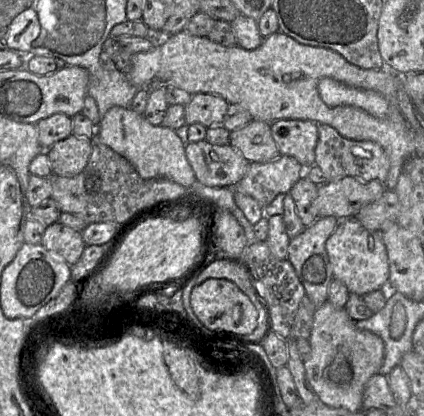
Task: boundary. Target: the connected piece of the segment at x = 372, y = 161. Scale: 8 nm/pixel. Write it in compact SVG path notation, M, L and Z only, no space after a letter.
M318 124L315 165L320 167L328 182L336 181L346 176L362 178L365 181L379 180L384 182L390 168L389 158L379 144L373 141L347 139L327 124Z

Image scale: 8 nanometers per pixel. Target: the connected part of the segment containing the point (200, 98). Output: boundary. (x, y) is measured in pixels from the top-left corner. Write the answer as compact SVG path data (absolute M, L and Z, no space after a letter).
M194 94L185 106L186 124L200 123L206 128L222 125L229 103L214 94Z

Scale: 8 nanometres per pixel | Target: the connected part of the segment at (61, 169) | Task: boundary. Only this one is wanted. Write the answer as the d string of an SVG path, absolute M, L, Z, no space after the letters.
M71 134L44 151L47 152L53 174L72 178L86 167L92 153L92 146L90 139Z

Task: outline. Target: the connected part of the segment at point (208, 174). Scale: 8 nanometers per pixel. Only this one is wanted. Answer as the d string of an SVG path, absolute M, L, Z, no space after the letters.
M191 142L185 152L196 179L210 187L235 187L245 176L249 165L249 161L230 143Z

